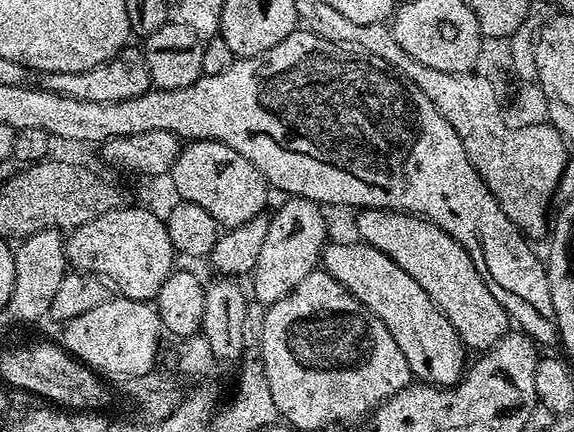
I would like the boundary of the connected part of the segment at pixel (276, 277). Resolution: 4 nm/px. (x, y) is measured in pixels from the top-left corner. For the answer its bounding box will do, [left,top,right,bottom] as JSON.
[250,196,329,307]

